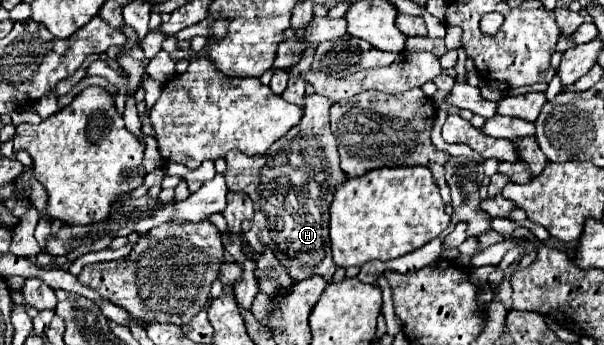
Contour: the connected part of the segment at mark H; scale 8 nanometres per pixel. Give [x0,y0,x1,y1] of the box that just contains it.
[223,94,347,282]

